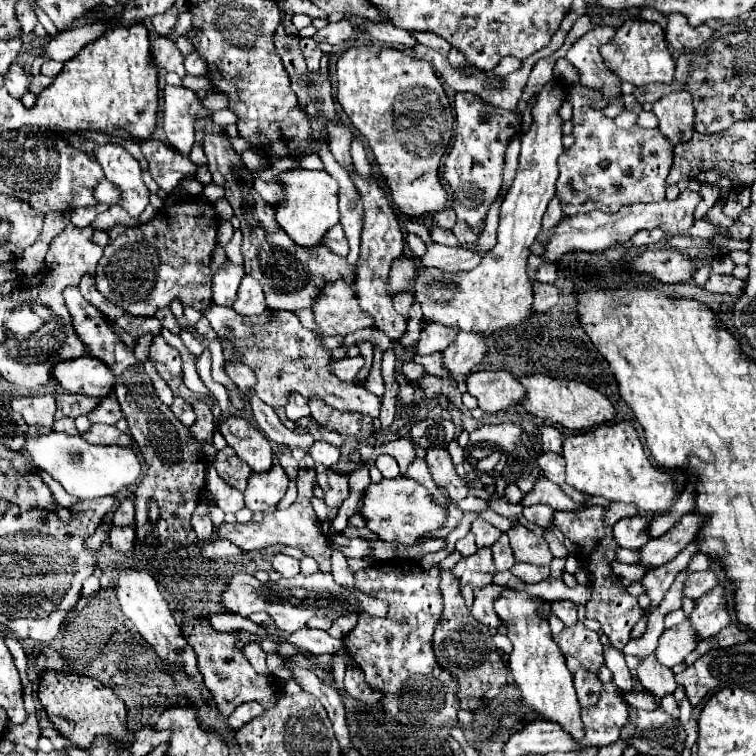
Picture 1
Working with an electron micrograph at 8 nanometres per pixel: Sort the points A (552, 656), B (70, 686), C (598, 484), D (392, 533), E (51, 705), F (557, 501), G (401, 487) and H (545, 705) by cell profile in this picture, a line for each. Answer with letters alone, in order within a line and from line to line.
A H
B E
C
D G
F

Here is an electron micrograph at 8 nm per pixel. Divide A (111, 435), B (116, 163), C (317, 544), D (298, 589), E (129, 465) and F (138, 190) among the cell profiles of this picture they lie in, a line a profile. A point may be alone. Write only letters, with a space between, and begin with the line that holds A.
A
B F
C
D
E

